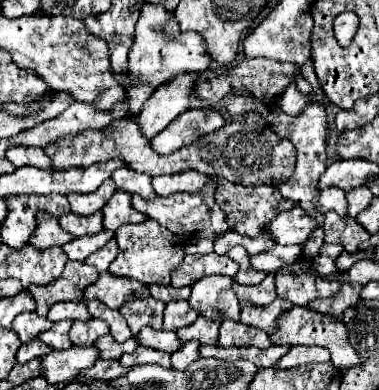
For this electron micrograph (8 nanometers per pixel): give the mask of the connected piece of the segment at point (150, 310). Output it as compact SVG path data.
M147 296L147 300L131 300L131 304L123 306L119 312L125 316L131 332L137 334L145 326L161 330L163 310L165 310L165 304L161 300Z

